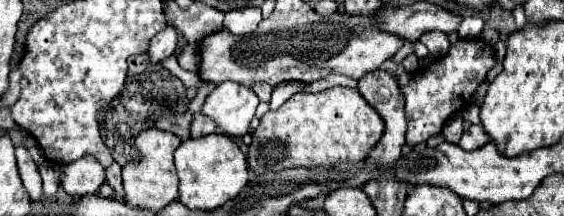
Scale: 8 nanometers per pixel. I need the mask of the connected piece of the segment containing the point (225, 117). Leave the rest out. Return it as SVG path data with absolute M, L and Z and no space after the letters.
M224 81L206 97L202 113L210 115L224 133L242 137L248 133L256 107L258 97L252 89L234 81Z

